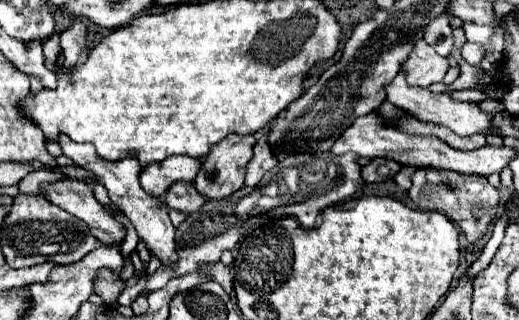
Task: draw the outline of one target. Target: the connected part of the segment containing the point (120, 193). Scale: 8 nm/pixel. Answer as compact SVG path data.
M63 133L59 137L59 145L61 145L65 157L73 159L73 163L91 171L97 177L97 181L107 187L111 201L129 217L129 221L137 229L141 241L159 257L159 261L163 265L177 263L177 251L175 251L175 239L173 239L175 227L171 225L171 219L167 215L167 205L157 205L159 197L153 197L141 189L141 185L139 185L141 165L137 165L137 161L133 161L133 157L127 157L125 161L101 161L101 157L97 157L93 145L77 145Z

